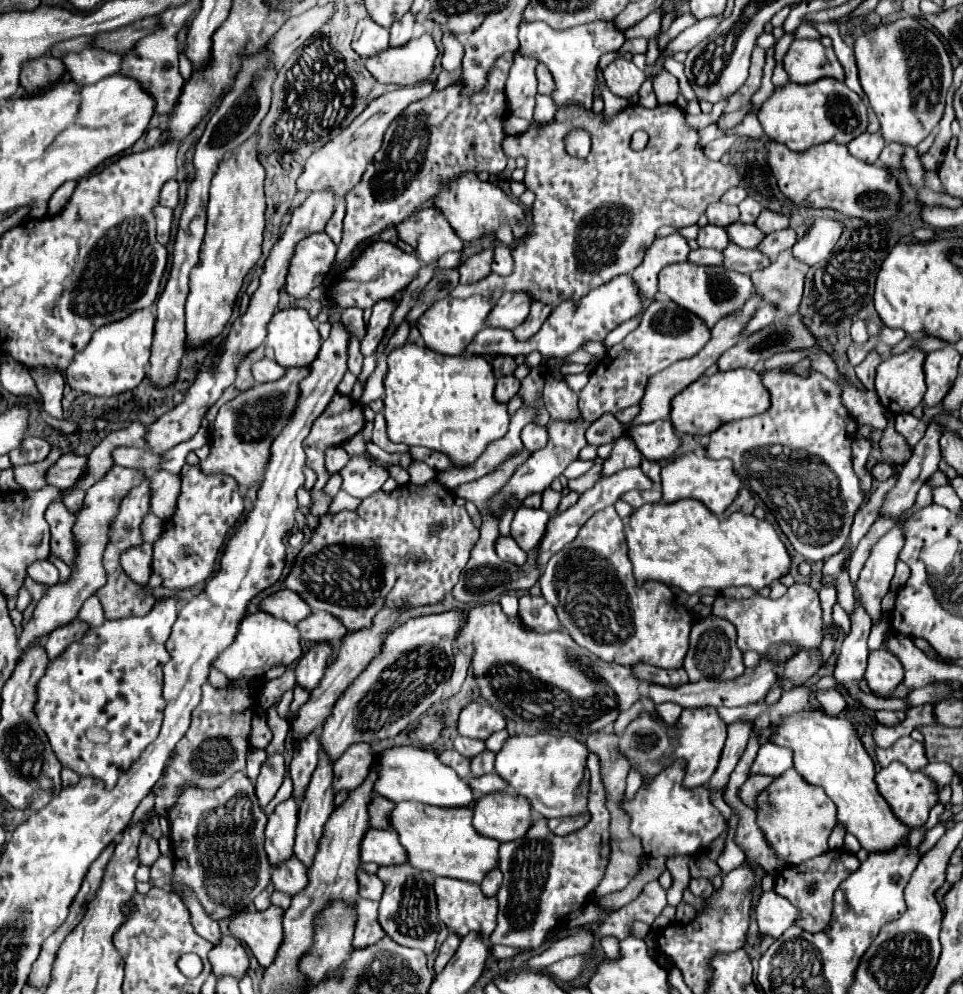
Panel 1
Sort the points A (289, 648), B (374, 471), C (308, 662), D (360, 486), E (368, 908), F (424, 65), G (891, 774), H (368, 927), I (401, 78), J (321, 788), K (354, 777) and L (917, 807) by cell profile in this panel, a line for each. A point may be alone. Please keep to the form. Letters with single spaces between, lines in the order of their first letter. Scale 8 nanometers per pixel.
A
B D
C
E H
F I
G L
J
K

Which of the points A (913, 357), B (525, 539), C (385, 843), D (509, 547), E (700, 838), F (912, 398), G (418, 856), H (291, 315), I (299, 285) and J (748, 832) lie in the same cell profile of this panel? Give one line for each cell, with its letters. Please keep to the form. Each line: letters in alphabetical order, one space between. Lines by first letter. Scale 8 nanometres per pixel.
A F
B
C
D
E
G
H
I
J

